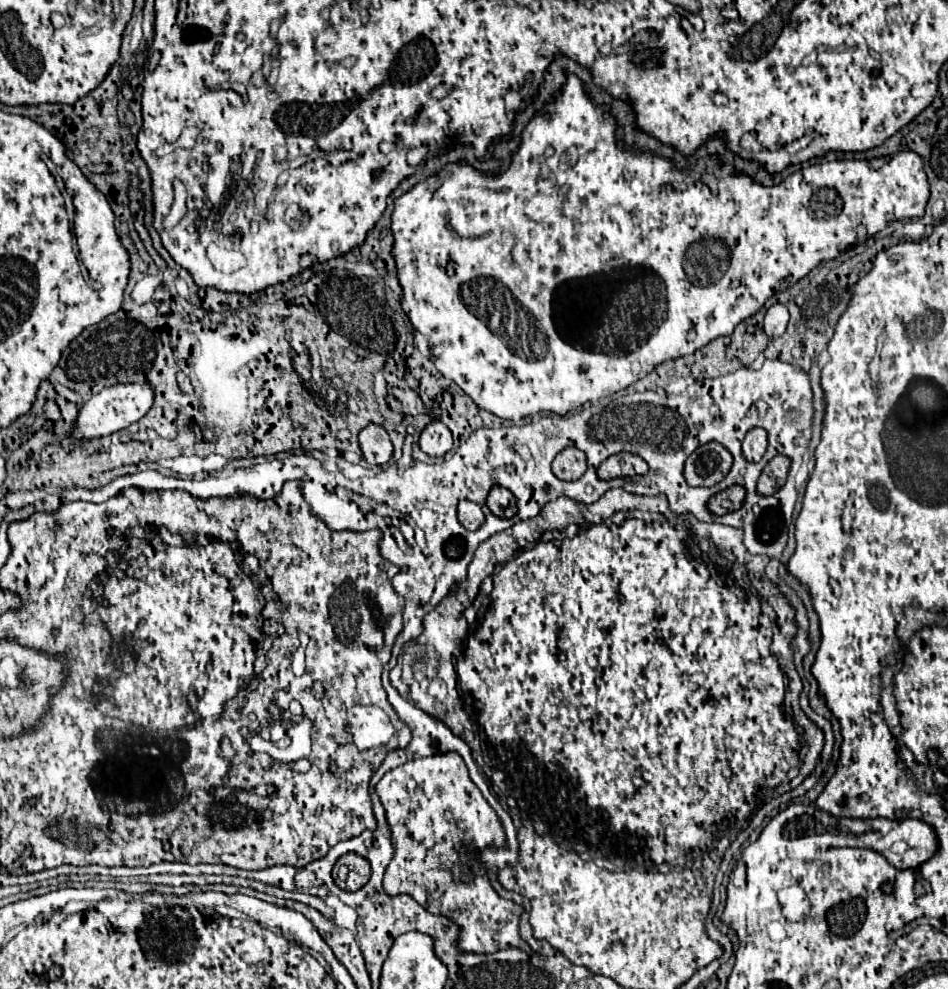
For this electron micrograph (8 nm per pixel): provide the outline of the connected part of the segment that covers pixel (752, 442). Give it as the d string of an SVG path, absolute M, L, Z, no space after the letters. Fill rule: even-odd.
M751 429L745 439L743 439L743 455L747 461L759 461L763 457L763 453L767 451L767 433L765 429Z

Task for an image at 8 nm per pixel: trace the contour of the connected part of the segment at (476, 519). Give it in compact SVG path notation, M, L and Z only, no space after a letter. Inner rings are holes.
M461 501L459 509L457 509L457 517L459 517L459 523L469 531L475 531L485 523L481 505L473 503L473 501Z

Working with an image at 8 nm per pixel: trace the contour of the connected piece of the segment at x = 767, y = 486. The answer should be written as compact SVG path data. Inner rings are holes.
M783 455L773 457L765 465L765 469L761 471L761 477L757 481L757 493L759 495L773 495L773 493L777 493L785 485L789 465L791 465L791 461L787 457L783 457Z

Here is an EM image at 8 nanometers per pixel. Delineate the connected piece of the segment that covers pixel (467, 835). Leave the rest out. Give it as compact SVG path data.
M449 751L445 755L413 759L385 773L375 791L385 807L395 845L383 879L385 893L407 893L433 915L453 919L461 927L457 939L459 951L497 953L509 947L523 949L519 935L523 907L497 895L489 883L489 871L481 869L481 859L477 859L479 849L507 847L505 829L493 807L485 803L485 797L469 779L461 755Z

